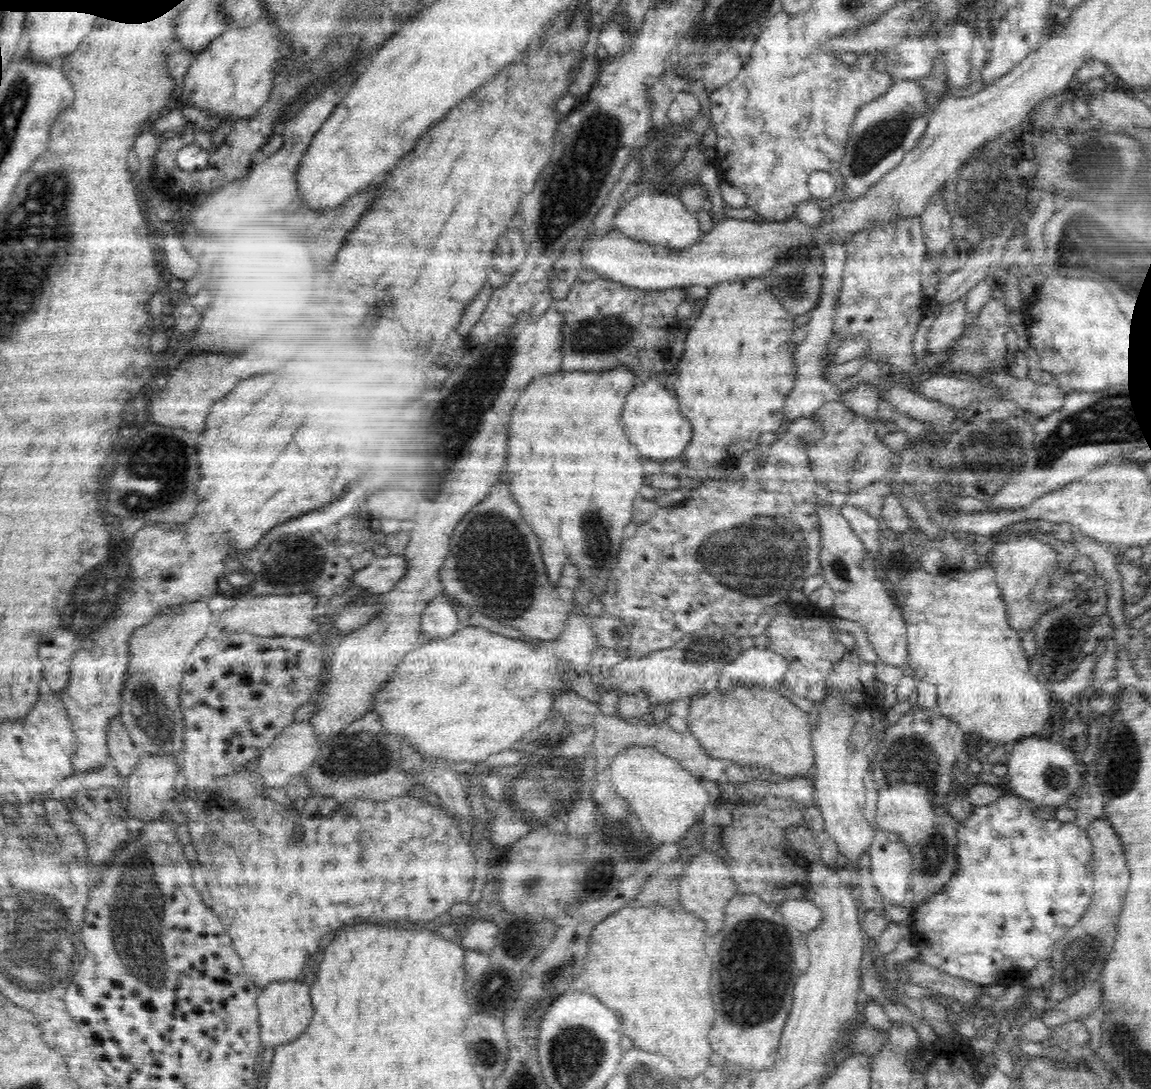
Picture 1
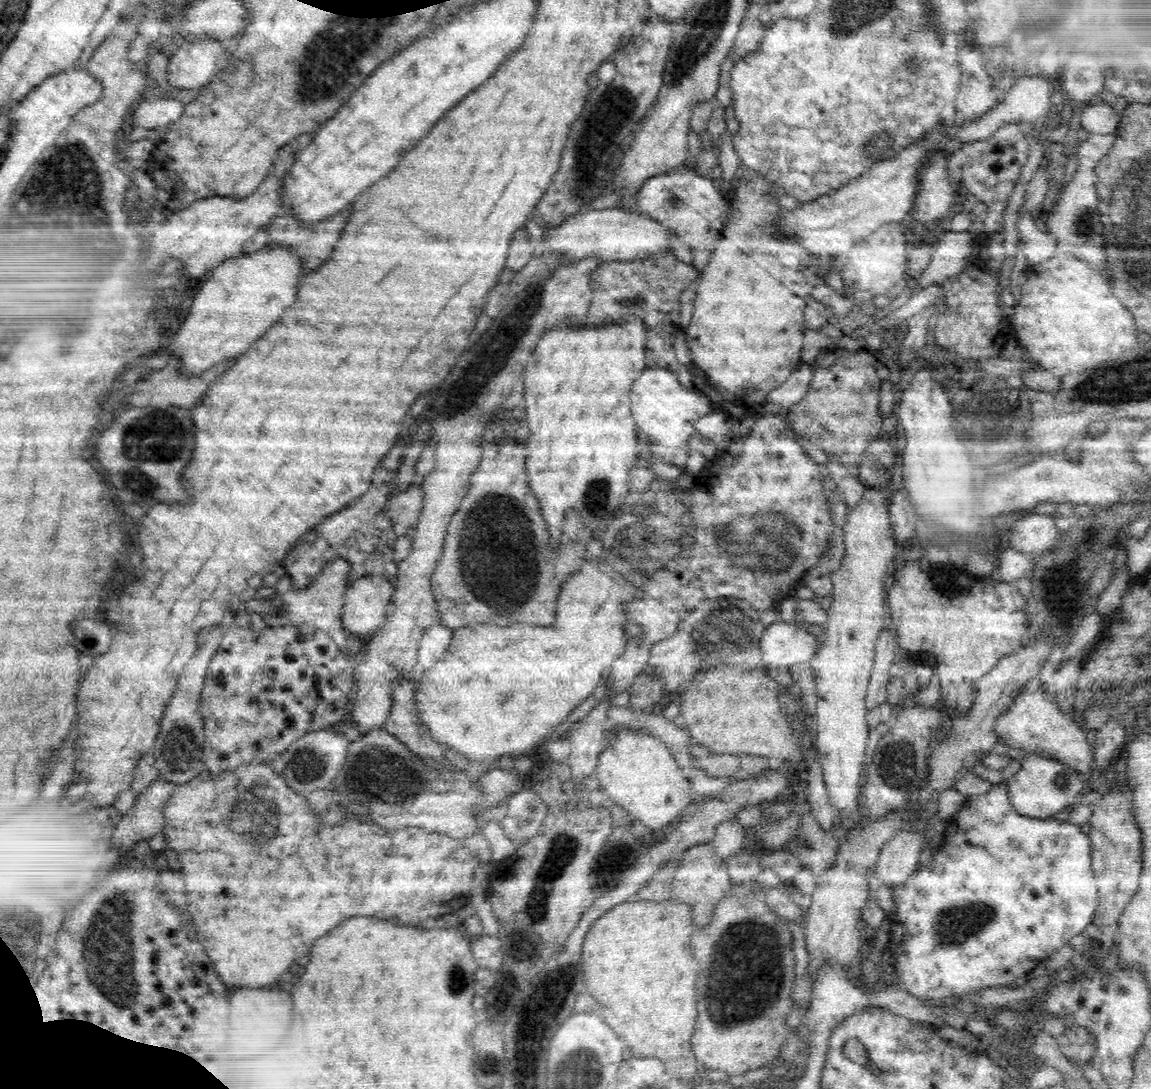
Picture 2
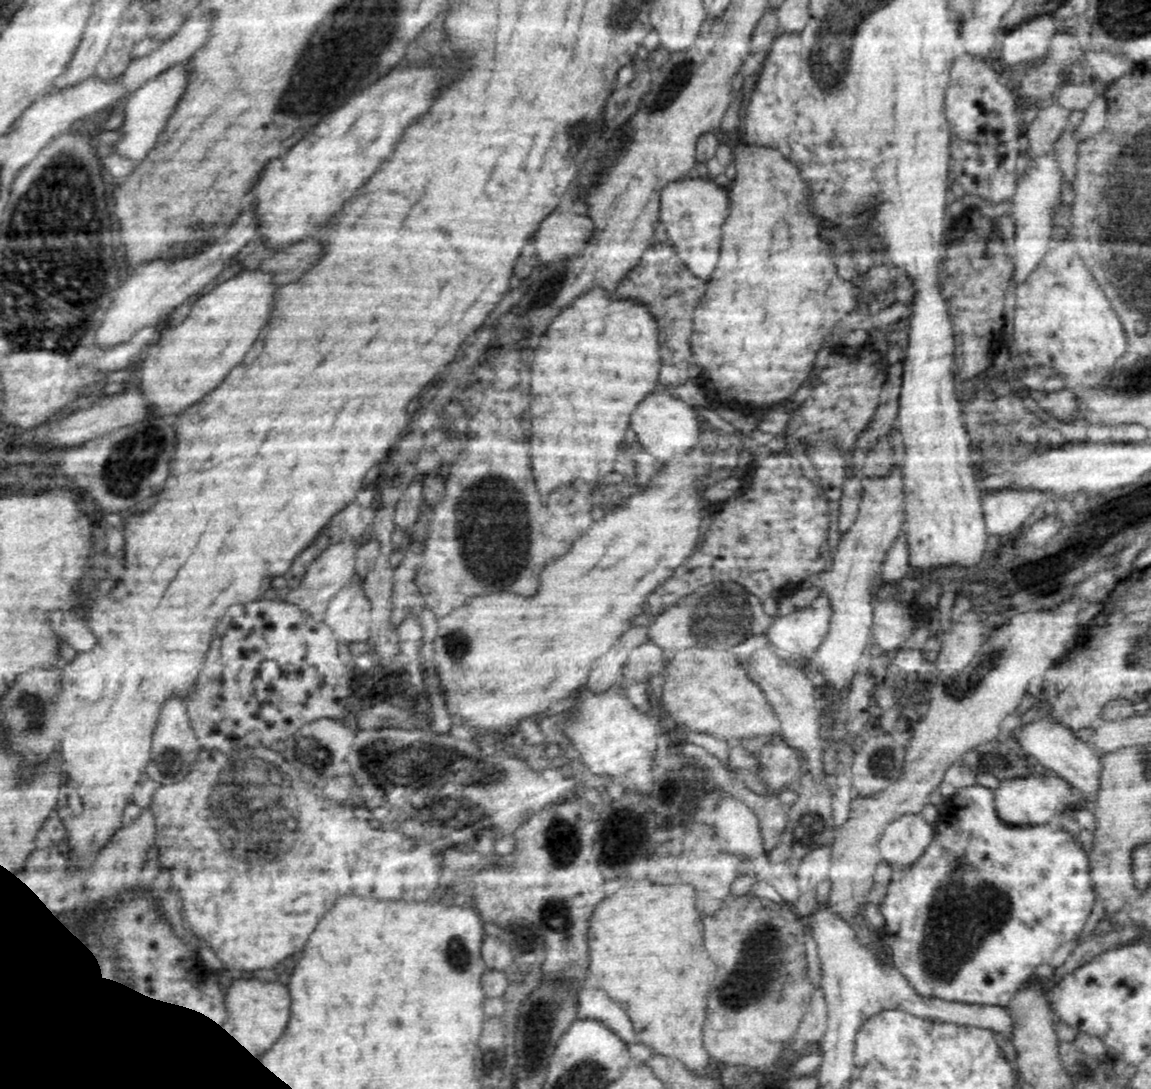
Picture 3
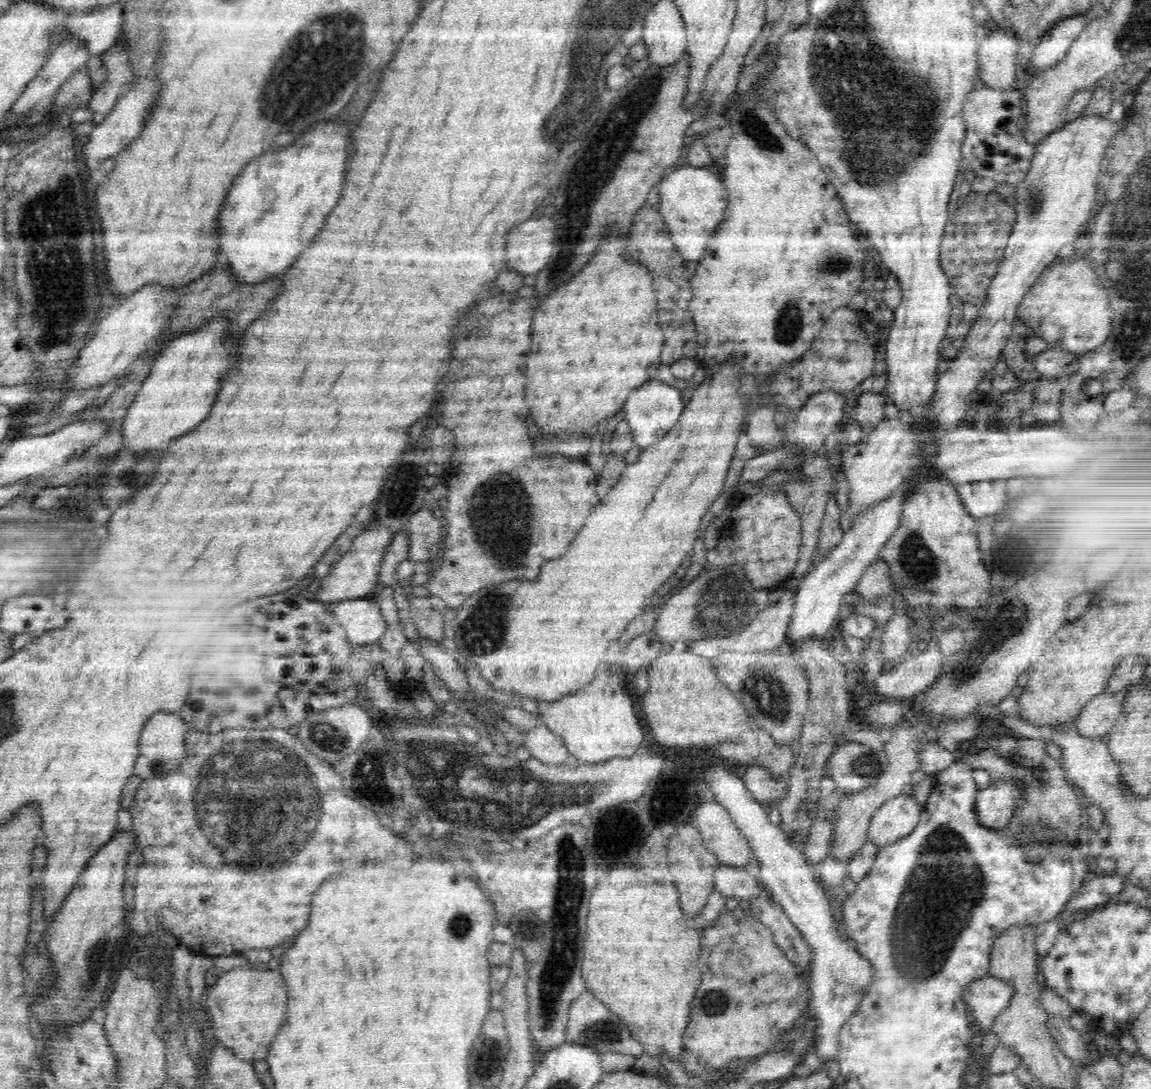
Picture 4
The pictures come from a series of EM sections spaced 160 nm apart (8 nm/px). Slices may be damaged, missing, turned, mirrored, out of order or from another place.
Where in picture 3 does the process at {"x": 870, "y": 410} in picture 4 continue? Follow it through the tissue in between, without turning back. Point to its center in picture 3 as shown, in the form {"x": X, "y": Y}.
{"x": 880, "y": 460}

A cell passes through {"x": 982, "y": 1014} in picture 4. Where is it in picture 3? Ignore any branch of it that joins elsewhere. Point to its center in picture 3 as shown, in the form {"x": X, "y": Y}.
{"x": 857, "y": 985}

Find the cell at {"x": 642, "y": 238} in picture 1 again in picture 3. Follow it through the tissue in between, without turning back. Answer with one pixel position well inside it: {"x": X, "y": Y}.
{"x": 693, "y": 213}

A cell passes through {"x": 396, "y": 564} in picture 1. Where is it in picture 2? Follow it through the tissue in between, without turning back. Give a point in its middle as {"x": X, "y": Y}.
{"x": 365, "y": 606}

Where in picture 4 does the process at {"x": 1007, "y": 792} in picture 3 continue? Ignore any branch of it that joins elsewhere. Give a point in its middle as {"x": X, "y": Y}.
{"x": 996, "y": 806}

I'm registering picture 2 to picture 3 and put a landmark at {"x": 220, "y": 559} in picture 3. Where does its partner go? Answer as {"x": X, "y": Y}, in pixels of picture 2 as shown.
{"x": 225, "y": 549}

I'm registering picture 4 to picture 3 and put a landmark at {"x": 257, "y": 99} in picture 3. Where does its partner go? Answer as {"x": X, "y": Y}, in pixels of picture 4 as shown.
{"x": 245, "y": 104}

